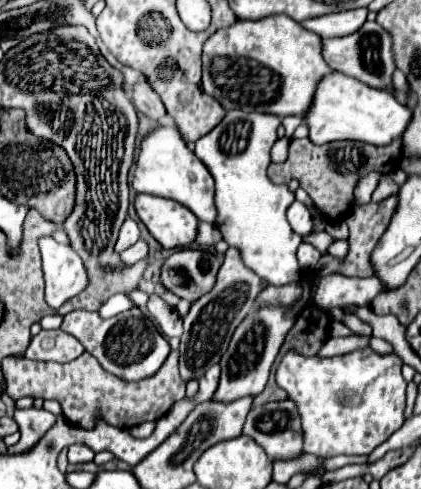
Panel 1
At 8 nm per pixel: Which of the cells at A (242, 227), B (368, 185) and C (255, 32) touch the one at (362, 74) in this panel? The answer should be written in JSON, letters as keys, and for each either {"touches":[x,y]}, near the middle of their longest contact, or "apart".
{"A":"apart","B":"apart","C":{"touches":[324,58]}}

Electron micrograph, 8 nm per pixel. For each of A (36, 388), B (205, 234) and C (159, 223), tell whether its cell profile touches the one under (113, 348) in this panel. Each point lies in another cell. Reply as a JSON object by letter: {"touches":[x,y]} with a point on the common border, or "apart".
{"A":{"touches":[120,377]},"B":"apart","C":"apart"}

